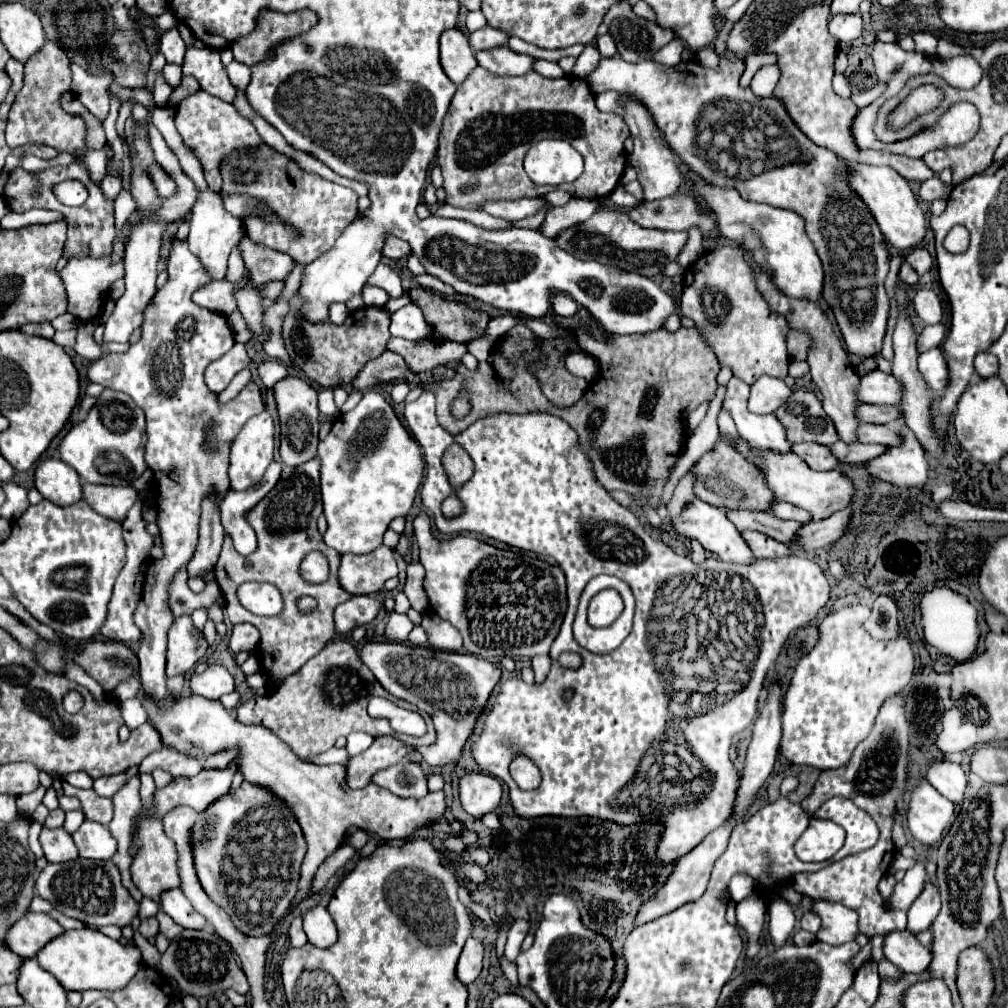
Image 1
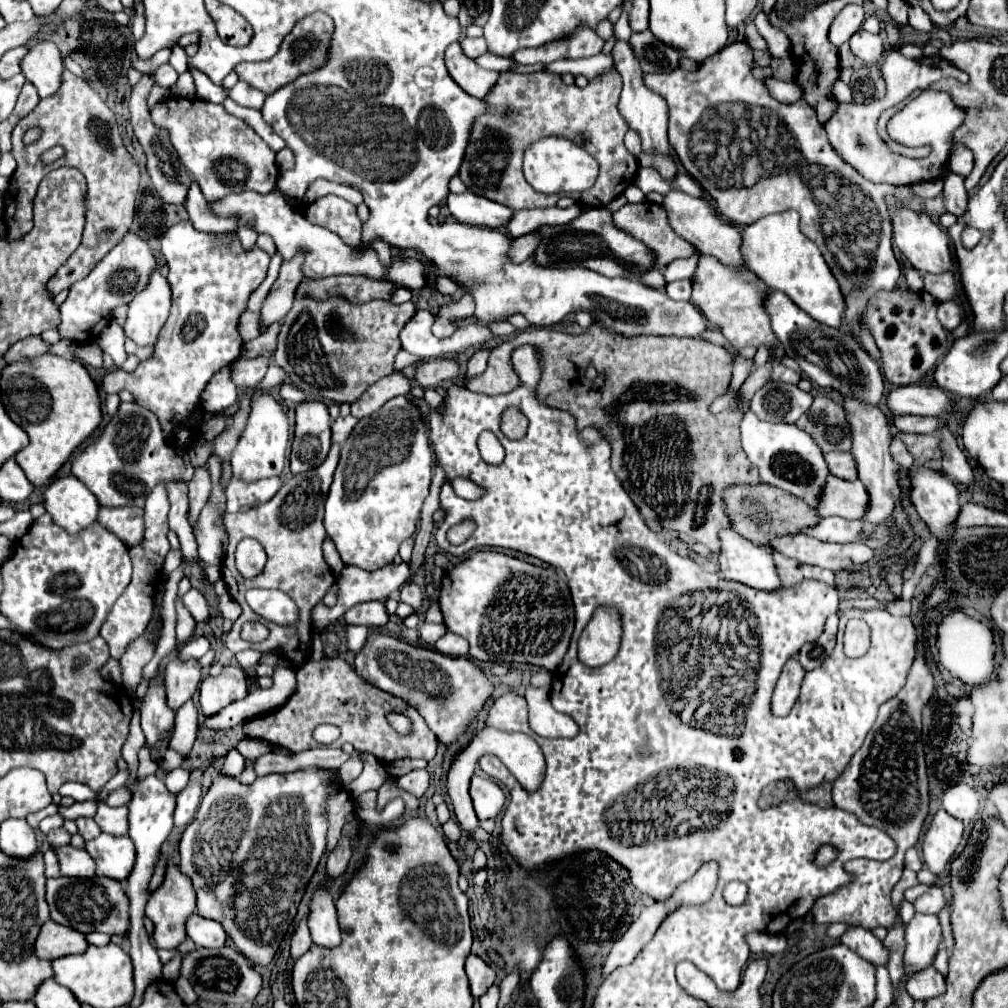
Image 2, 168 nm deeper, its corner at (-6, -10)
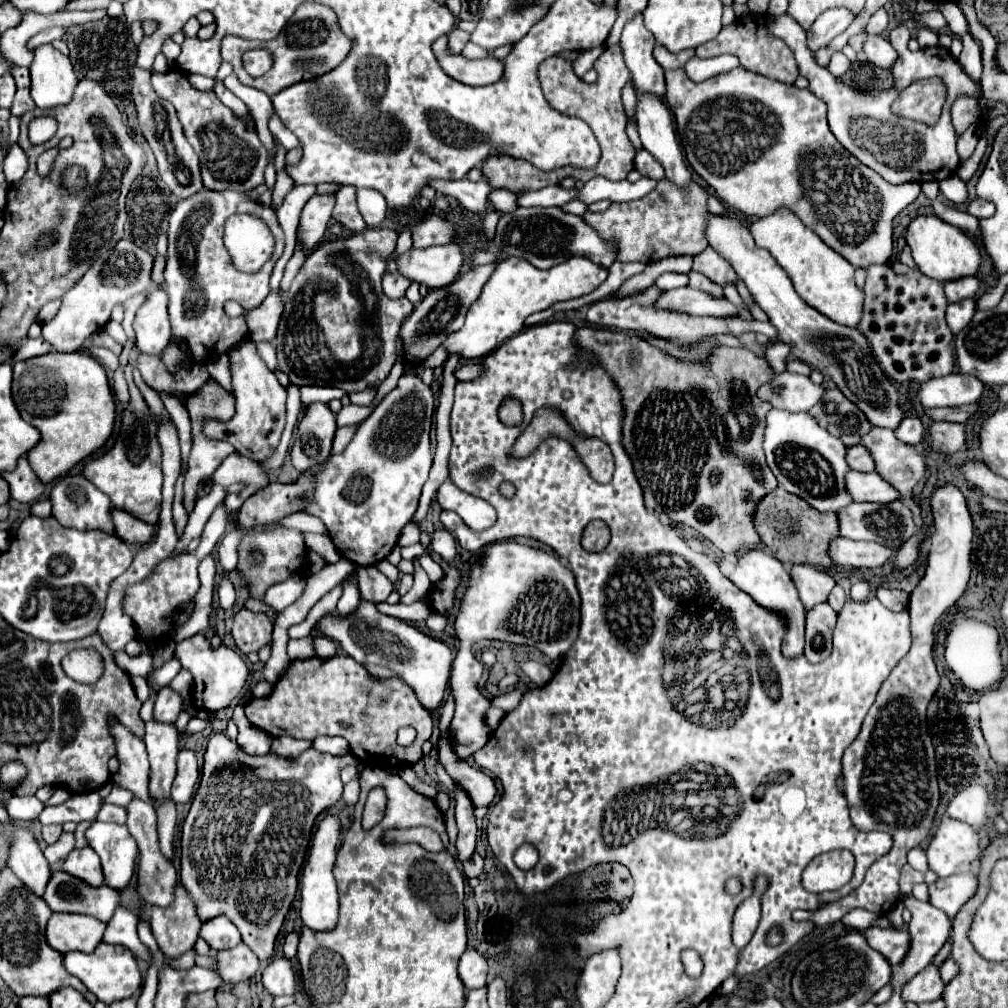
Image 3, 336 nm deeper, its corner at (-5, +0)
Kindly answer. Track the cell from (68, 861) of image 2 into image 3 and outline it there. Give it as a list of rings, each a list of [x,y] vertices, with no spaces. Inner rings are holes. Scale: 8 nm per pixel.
[[[91,847],[73,849],[63,863],[63,871],[69,871],[73,877],[85,881],[91,887],[101,887],[103,885],[101,861],[99,861],[97,853],[93,853]]]

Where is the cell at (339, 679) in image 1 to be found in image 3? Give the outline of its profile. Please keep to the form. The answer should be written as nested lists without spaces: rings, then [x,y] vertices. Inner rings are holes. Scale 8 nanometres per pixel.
[[[347,655],[291,661],[273,691],[263,699],[249,701],[245,713],[255,727],[273,737],[289,735],[297,739],[315,739],[317,735],[341,735],[349,741],[351,753],[363,765],[381,765],[381,769],[395,769],[403,763],[415,765],[423,757],[423,743],[433,733],[431,713],[419,703],[417,695],[403,679],[375,679],[361,663]],[[341,721],[351,723],[351,727],[341,727]],[[403,725],[417,729],[417,739],[409,747],[397,745],[397,731]]]

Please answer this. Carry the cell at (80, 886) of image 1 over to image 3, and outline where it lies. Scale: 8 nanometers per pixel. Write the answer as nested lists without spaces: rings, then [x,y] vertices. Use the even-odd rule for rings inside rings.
[[[53,871],[43,899],[51,911],[83,913],[107,923],[115,913],[119,893],[107,885],[93,889],[65,871]]]

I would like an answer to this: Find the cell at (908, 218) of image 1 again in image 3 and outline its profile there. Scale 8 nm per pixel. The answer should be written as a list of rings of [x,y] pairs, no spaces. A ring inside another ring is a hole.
[[[935,215],[915,217],[907,231],[907,243],[913,251],[913,261],[915,261],[917,269],[923,275],[927,275],[935,281],[941,281],[941,283],[975,275],[979,269],[979,263],[981,263],[979,243],[973,237],[969,237],[965,231],[941,221]]]

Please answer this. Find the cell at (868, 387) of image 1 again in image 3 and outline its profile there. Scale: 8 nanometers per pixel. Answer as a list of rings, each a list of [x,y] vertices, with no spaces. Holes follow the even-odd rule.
[[[951,373],[947,377],[939,377],[927,381],[919,387],[919,399],[923,407],[959,407],[967,403],[977,403],[983,395],[983,381],[973,375]]]

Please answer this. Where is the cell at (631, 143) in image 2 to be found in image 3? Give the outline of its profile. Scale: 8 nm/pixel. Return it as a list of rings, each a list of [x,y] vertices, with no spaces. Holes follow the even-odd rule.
[[[629,81],[623,87],[623,105],[625,105],[625,111],[629,117],[635,117],[635,103],[637,103],[637,91],[633,87],[633,81]]]

